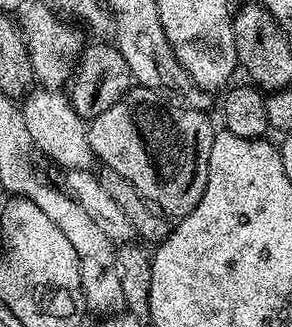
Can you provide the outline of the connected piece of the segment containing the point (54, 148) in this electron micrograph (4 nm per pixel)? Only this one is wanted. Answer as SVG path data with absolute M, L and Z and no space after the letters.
M36 88L23 99L22 109L26 130L30 132L33 145L52 162L64 166L65 171L87 170L94 162L92 146L88 143L88 126L79 118L69 95L60 90Z

